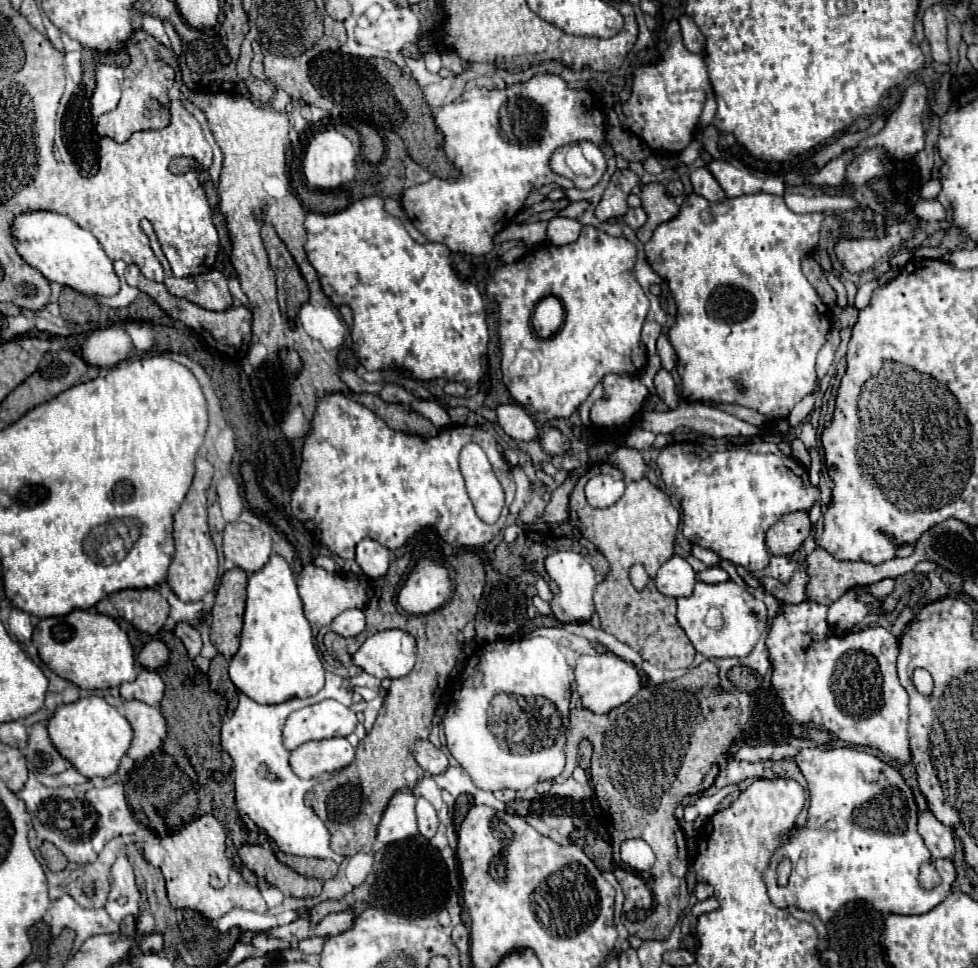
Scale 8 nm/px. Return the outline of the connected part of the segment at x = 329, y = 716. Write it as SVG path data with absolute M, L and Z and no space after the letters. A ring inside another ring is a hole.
M323 700L301 708L287 718L283 728L283 744L287 750L295 750L309 740L349 736L355 726L357 716L351 708L335 700Z

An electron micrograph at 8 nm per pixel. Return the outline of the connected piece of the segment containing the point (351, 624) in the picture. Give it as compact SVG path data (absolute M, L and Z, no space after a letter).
M345 610L331 622L331 630L339 636L357 636L363 628L365 614L361 610Z

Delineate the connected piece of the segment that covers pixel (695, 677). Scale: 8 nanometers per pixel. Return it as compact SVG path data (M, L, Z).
M705 660L703 664L691 668L685 676L659 684L645 686L639 694L635 694L627 704L617 706L609 714L597 716L587 708L573 708L569 716L569 738L585 738L593 744L593 760L591 760L591 784L595 788L597 802L603 812L609 816L607 828L613 836L613 860L621 862L619 846L627 838L645 838L645 842L653 848L657 860L649 872L641 872L647 888L653 894L653 910L645 920L625 920L633 936L641 940L665 940L669 938L679 914L689 904L687 892L687 850L685 836L675 818L675 808L681 804L683 796L699 794L707 790L717 772L721 758L727 756L729 746L733 744L739 730L739 702L731 692L723 692L717 682L717 668L713 662Z

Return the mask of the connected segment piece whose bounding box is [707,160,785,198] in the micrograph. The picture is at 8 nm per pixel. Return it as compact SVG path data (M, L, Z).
M712 160L707 168L729 198L737 198L741 194L761 194L761 192L783 196L785 190L783 182L777 180L776 176L769 175L763 180L746 169L734 166L729 161Z

